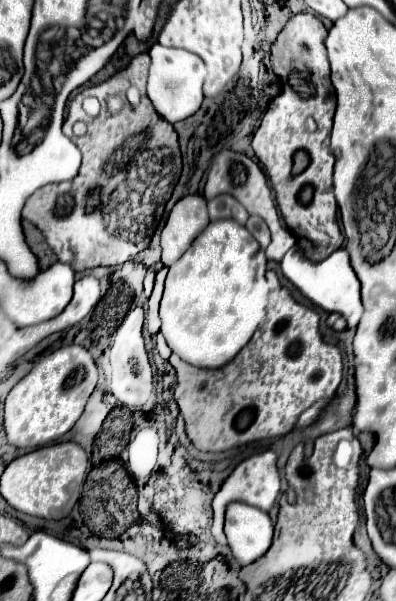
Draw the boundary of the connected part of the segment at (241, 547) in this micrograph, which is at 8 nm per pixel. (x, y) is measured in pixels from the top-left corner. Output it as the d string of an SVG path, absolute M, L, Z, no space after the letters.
M232 502L226 508L224 532L236 562L248 566L268 552L274 526L266 512L260 512L250 504Z

